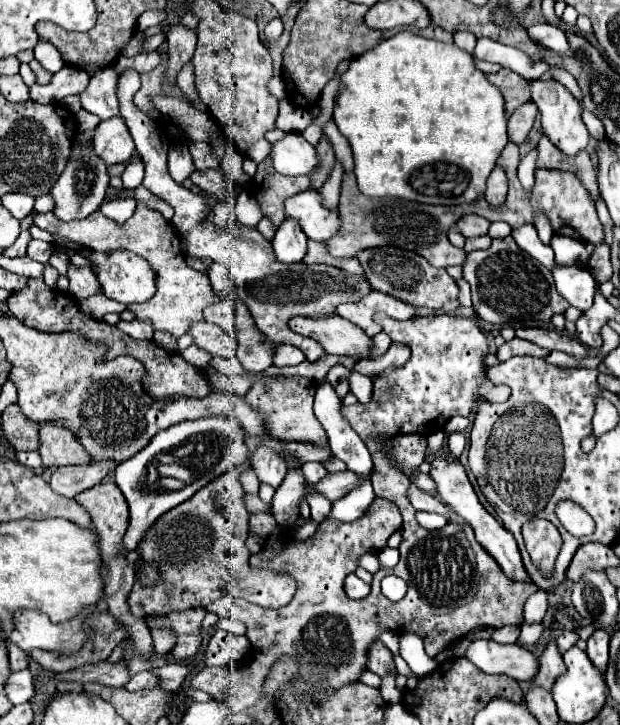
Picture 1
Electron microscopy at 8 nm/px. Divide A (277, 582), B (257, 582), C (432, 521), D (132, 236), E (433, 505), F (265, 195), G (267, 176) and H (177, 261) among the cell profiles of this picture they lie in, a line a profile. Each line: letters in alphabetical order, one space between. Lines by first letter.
A B
C
D H
E
F G

